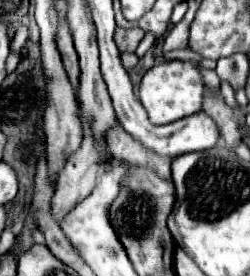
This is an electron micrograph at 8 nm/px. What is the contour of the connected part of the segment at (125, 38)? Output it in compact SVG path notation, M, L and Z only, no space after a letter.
M116 26L116 30L114 30L114 42L116 42L120 52L124 52L124 50L134 52L138 42L142 40L142 36L144 36L144 32L140 28L120 28L120 26Z

